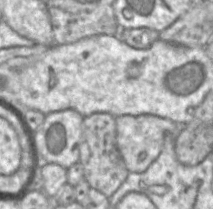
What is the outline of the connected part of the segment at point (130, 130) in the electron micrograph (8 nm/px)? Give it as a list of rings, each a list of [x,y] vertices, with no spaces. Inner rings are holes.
[[[143,114],[115,117],[117,147],[129,172],[144,172],[162,151],[167,134],[177,137],[182,125]]]

